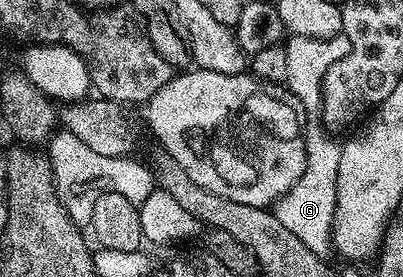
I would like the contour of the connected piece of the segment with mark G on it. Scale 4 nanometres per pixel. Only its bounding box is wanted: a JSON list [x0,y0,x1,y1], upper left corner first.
[272,35,350,259]

